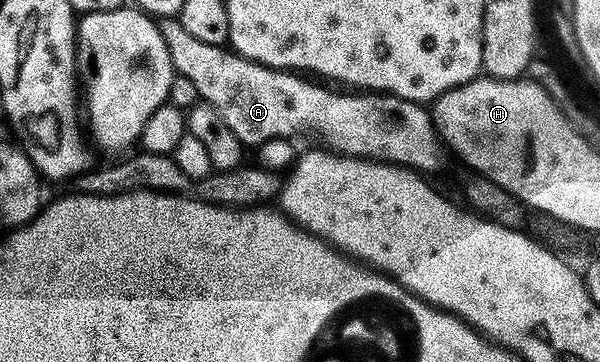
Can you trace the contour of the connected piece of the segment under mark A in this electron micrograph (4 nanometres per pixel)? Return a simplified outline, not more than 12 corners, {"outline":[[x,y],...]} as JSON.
{"outline":[[161,19],[175,75],[246,146],[313,132],[420,174],[445,145],[423,103],[337,90]]}

